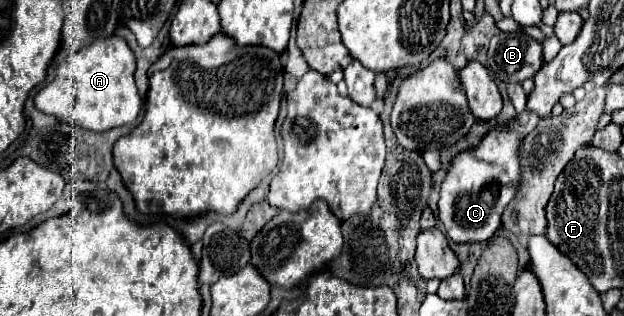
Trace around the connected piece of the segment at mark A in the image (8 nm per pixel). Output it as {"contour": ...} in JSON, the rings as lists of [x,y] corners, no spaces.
{"contour":[[[119,36],[95,40],[93,44],[77,50],[59,68],[55,78],[35,94],[35,106],[59,121],[77,124],[93,132],[105,132],[137,120],[141,98],[133,82],[135,56]]]}

